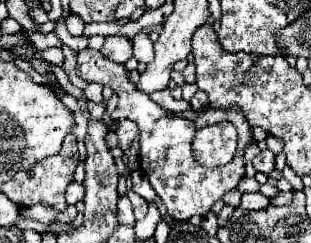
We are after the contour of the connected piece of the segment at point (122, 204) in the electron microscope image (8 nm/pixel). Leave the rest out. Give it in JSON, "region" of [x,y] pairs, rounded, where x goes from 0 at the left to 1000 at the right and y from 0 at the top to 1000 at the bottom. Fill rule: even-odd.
{"region":[[[383,807],[383,823],[376,823],[376,905],[383,905],[383,922],[408,922],[408,930],[434,922],[421,831],[408,807]]]}

